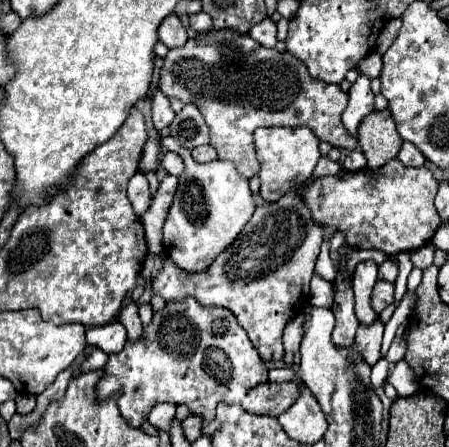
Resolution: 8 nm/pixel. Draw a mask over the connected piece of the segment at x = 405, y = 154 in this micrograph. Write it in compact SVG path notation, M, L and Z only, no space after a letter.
M408 141L402 143L402 149L400 149L400 153L398 153L398 159L400 159L406 167L420 167L420 165L426 163L424 155L416 149L416 145L412 145L412 143L408 143Z

